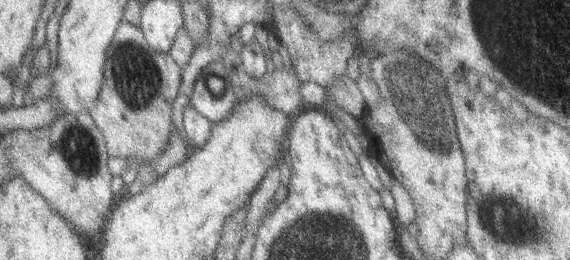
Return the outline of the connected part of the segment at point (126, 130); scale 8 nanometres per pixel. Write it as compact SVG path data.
M122 19L106 47L103 84L88 115L99 129L109 157L133 157L147 164L163 150L172 130L172 102L177 96L180 70L167 53L151 50L142 32Z

